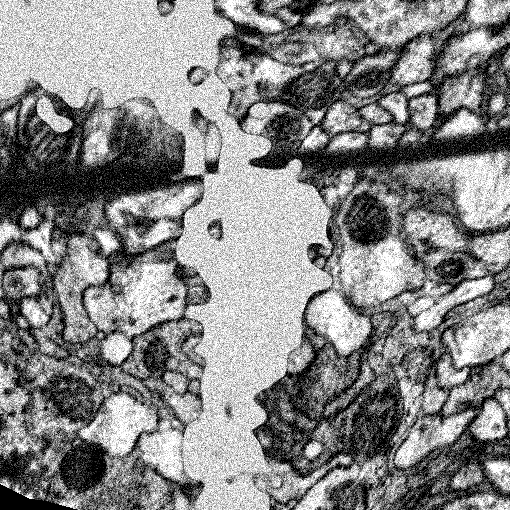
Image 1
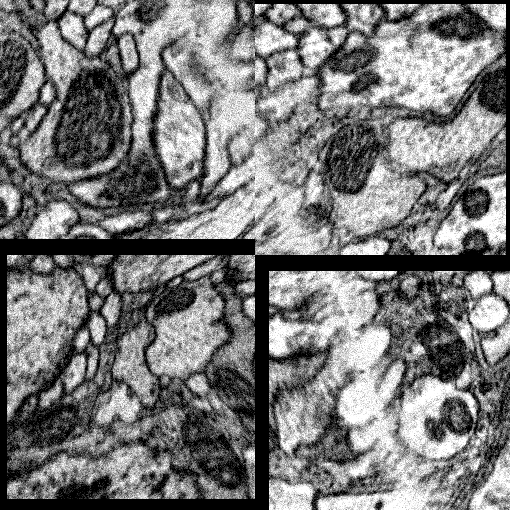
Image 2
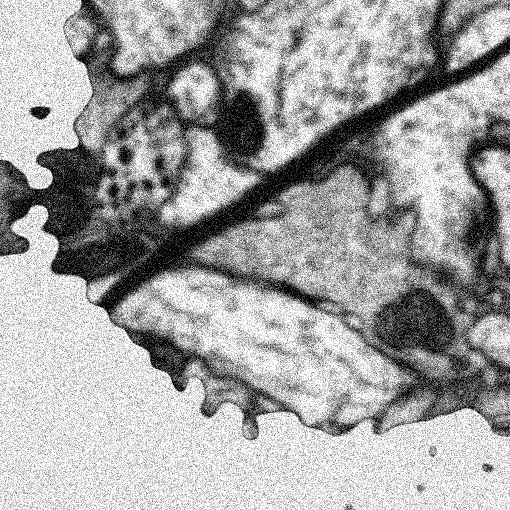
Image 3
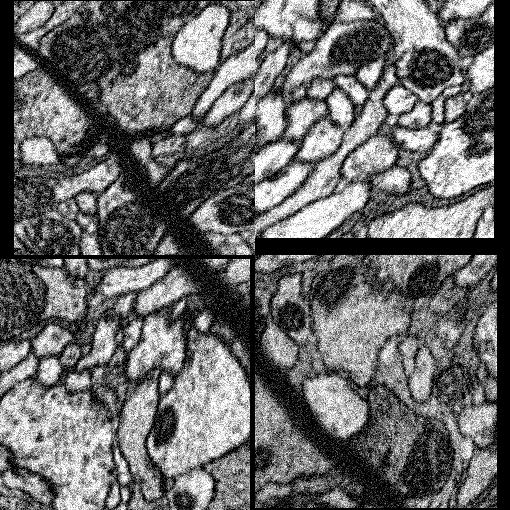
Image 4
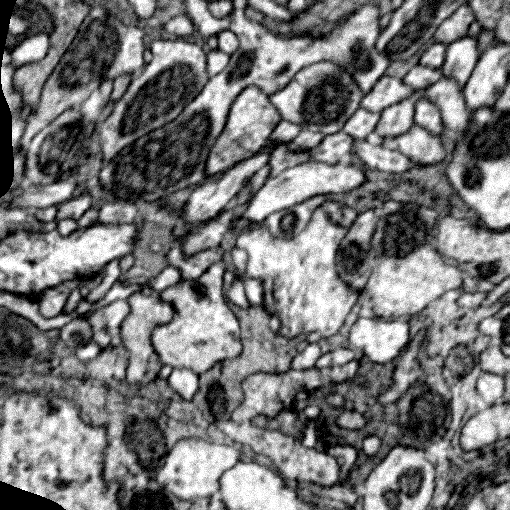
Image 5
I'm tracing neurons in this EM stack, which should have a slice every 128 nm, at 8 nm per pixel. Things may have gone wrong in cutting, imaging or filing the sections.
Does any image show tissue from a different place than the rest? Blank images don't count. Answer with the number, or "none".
3

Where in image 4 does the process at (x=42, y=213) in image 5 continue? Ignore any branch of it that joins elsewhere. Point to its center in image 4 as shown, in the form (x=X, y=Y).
(x=9, y=356)

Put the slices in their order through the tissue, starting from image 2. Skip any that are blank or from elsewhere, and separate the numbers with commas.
2, 5, 1, 4

